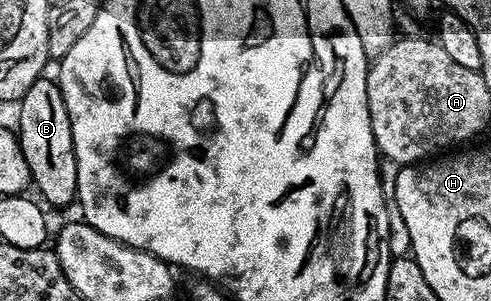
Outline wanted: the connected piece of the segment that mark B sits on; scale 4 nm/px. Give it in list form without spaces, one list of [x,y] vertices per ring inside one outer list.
[[[40,78],[25,90],[22,100],[18,101],[19,145],[29,162],[31,183],[34,191],[39,191],[45,199],[57,207],[63,208],[77,196],[77,158],[73,146],[73,130],[69,122],[69,110],[54,79]]]

